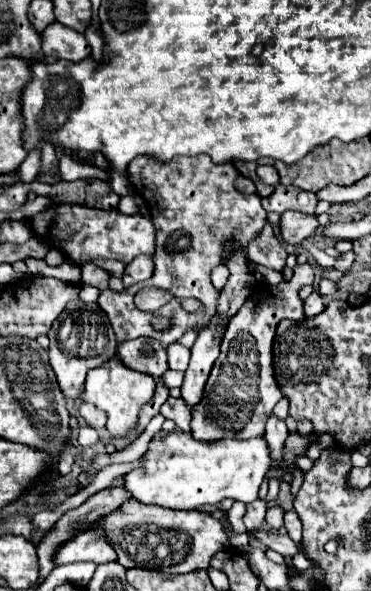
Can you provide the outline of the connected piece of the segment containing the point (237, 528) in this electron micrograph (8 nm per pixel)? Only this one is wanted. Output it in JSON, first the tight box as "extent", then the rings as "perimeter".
{"extent":[227,501,246,533],"perimeter":[[[236,501],[234,505],[227,511],[229,515],[229,521],[233,525],[233,531],[235,533],[243,533],[245,531],[245,525],[243,525],[243,515],[245,515],[246,504]]]}

